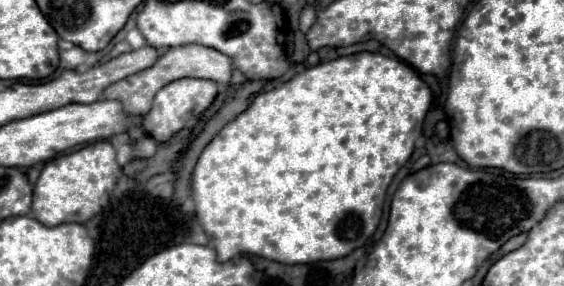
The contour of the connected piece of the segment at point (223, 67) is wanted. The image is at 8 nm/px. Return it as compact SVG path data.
M180 45L180 47L168 47L160 53L156 63L144 71L138 71L122 81L112 83L104 91L104 99L118 99L124 103L126 113L130 115L146 115L150 111L152 99L160 87L184 79L184 77L198 77L198 79L212 79L216 83L228 83L232 75L232 61L226 55L220 55L220 51L212 51L204 45Z

